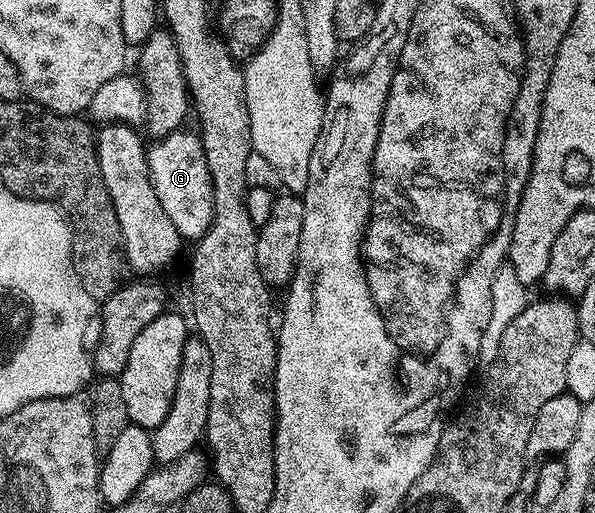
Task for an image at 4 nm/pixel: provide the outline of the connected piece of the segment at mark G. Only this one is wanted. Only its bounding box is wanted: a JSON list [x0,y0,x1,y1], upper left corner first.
[147,132,212,243]

